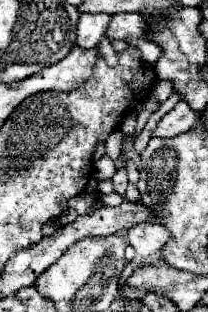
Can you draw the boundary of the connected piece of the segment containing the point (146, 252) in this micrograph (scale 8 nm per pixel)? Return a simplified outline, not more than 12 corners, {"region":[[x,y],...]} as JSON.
{"region":[[158,223],[128,229],[128,243],[136,249],[132,265],[120,275],[123,296],[126,280],[136,267],[160,261],[168,231]]}

